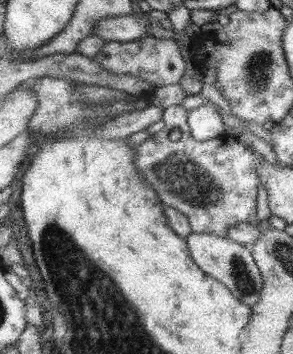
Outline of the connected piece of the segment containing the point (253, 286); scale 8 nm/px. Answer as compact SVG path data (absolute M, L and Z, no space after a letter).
M194 232L187 239L192 255L206 273L223 281L236 294L236 297L248 306L254 308L259 304L266 281L263 270L256 261L255 253L250 246L234 241L230 237L208 233Z

